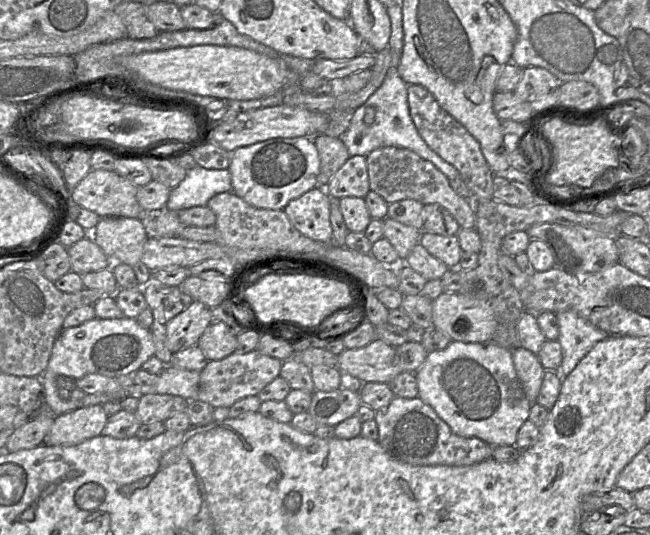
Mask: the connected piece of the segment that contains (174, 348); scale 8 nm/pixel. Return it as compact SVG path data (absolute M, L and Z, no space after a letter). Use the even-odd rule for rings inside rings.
M193 301L167 324L166 348L174 354L197 345L199 338L212 321L211 309L198 301Z

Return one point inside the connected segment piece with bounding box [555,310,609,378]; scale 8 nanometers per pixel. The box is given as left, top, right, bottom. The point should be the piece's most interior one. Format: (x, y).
(577, 336)

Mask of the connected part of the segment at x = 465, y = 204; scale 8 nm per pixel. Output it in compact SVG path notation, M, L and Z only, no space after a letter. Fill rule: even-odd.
M394 146L378 148L366 156L366 165L370 190L380 195L388 204L404 199L413 199L423 205L439 204L449 211L461 229L475 228L473 201L459 196L452 189L448 177L415 152Z

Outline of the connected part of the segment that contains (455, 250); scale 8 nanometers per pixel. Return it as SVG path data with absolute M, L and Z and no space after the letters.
M422 232L419 243L449 269L459 267L462 249L459 245L457 235L442 236L429 232Z

